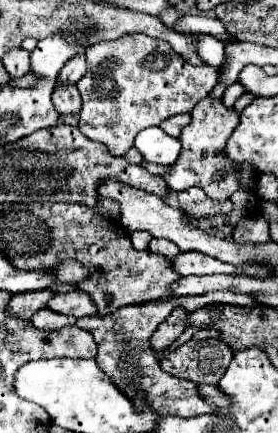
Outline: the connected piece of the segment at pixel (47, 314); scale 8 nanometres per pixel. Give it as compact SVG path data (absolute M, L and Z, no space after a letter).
M41 308L33 314L33 326L35 328L41 328L41 330L59 330L63 326L69 326L69 324L75 324L77 320L75 318L69 318L69 316L61 316L57 312L53 312L51 308Z

